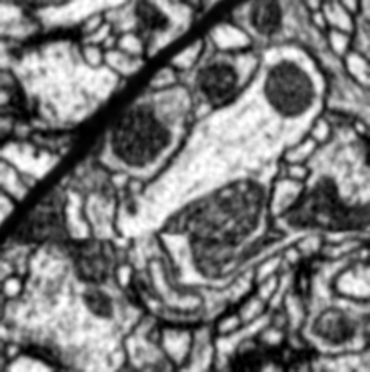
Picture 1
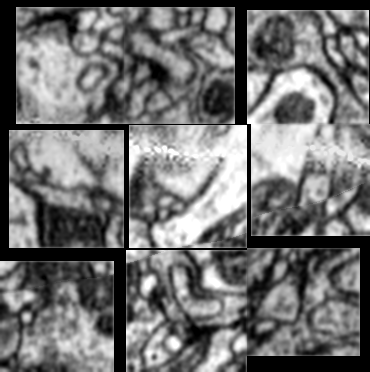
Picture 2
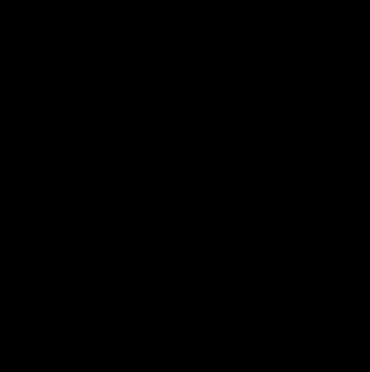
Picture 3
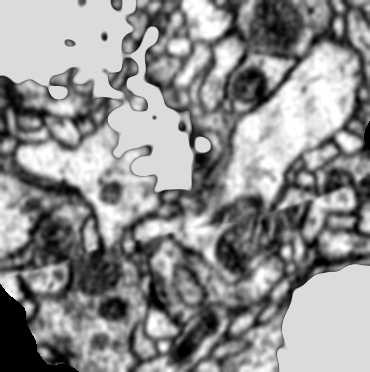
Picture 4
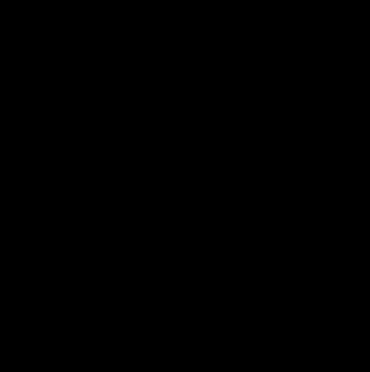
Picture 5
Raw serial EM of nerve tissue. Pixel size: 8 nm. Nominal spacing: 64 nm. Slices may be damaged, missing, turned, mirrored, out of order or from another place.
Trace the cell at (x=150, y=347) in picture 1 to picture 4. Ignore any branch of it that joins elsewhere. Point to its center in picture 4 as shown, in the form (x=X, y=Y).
(x=143, y=346)

